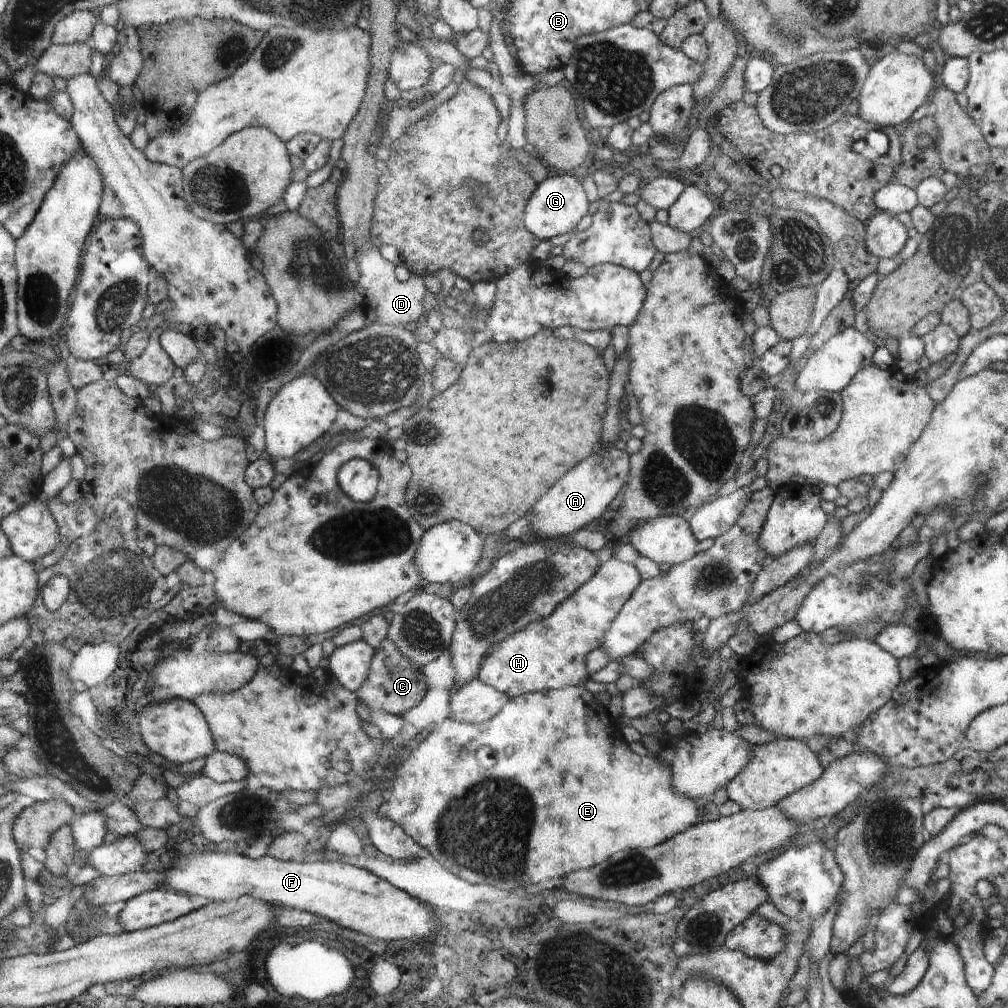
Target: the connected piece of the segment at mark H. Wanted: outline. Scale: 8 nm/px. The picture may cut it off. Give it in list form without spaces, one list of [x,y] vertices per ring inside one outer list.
[[[614,557],[600,565],[594,578],[584,583],[574,595],[555,611],[522,630],[502,639],[484,660],[476,678],[499,689],[509,699],[531,692],[552,691],[570,685],[584,686],[590,679],[587,664],[589,653],[603,646],[605,635],[619,612],[638,588],[642,577],[634,564]]]

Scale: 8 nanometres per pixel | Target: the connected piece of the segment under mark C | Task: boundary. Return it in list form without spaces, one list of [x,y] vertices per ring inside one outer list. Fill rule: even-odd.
[[[386,638],[378,648],[375,648],[374,660],[366,680],[368,684],[364,684],[364,688],[356,694],[368,708],[382,708],[390,714],[404,714],[406,710],[416,706],[426,694],[424,676],[418,670],[419,667],[419,665],[414,666],[414,663],[404,656],[390,639]],[[378,690],[382,690],[382,694],[378,694]]]

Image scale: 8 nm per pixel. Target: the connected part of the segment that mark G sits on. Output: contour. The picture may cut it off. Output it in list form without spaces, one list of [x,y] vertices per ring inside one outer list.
[[[551,172],[528,199],[524,209],[523,220],[527,229],[541,240],[549,240],[552,236],[566,234],[578,226],[578,222],[588,212],[588,198],[582,184],[568,174],[558,175]]]

